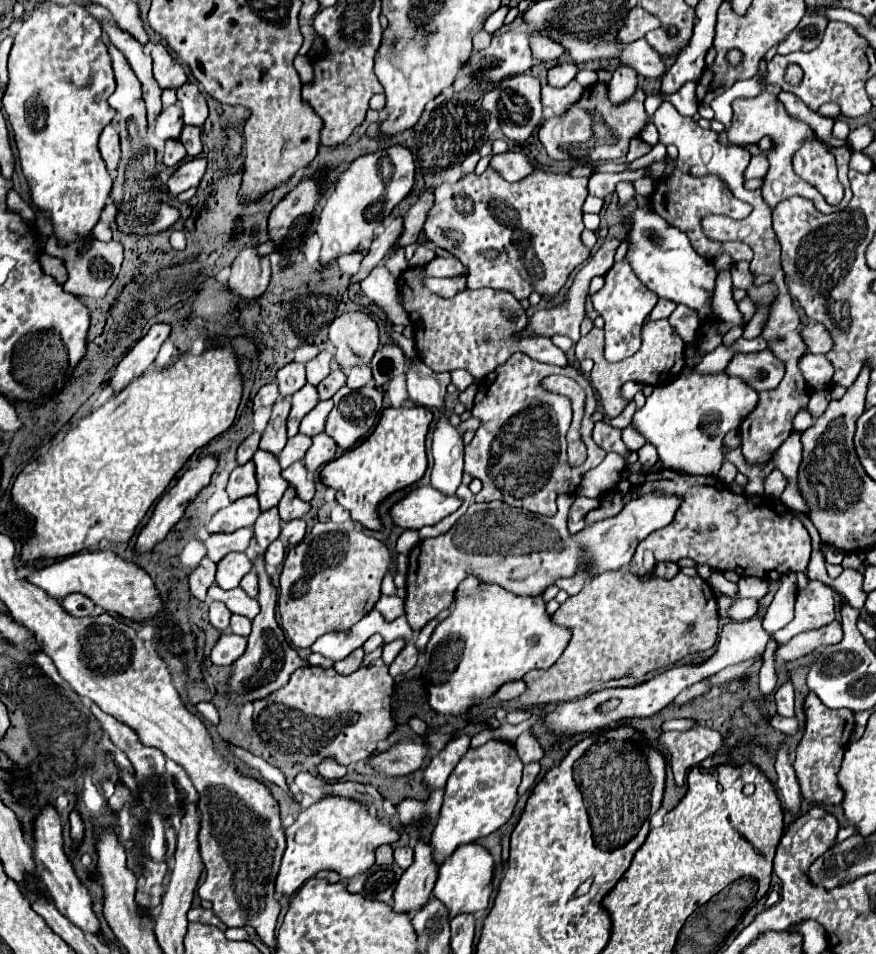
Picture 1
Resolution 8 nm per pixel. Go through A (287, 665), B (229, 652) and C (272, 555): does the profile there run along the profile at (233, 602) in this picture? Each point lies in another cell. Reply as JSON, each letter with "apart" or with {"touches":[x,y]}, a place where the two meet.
{"A":{"touches":[259,609]},"B":"apart","C":"apart"}

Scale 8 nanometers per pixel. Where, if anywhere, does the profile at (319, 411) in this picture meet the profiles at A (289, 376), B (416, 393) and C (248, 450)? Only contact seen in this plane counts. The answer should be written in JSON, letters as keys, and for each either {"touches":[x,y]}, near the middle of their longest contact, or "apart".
{"A":"apart","B":"apart","C":"apart"}

